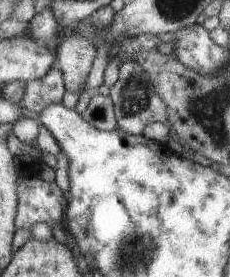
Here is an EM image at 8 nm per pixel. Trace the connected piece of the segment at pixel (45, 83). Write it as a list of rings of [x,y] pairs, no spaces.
[[[53,67],[44,78],[26,83],[22,105],[29,111],[41,113],[51,104],[58,104],[65,95],[64,77],[58,67]]]

